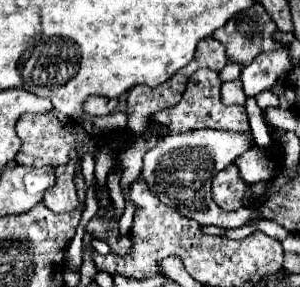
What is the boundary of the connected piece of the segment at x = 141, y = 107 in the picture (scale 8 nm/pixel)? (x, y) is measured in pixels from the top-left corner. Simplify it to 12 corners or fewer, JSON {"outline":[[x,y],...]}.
{"outline":[[187,76],[127,92],[127,128],[143,134],[153,112],[181,100]]}

